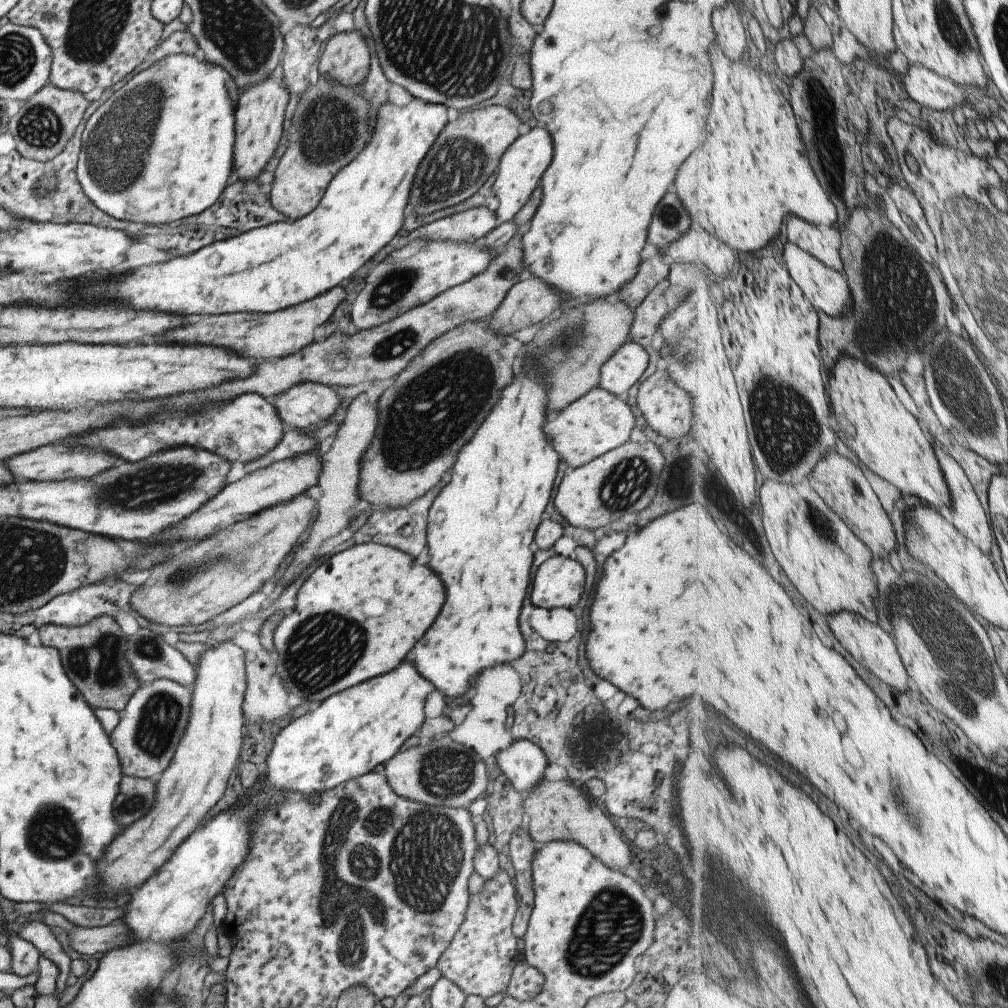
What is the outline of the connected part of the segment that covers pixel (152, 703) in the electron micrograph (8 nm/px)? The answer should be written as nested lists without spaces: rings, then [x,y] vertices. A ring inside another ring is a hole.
[[[158,678],[146,683],[140,683],[133,691],[125,708],[119,713],[120,719],[111,732],[110,740],[111,746],[116,750],[121,772],[125,776],[154,780],[167,768],[188,721],[190,689],[190,687],[176,683],[171,679]]]

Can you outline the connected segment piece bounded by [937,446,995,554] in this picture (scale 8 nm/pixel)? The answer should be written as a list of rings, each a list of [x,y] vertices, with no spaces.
[[[937,446],[937,456],[944,469],[952,496],[952,523],[986,554],[993,546],[994,530],[989,524],[985,507],[981,504],[971,479],[954,456]]]

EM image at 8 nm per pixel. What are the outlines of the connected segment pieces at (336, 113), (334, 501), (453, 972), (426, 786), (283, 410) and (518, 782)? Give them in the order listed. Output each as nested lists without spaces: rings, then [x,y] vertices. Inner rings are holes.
[[[320,75],[315,86],[304,91],[298,100],[287,130],[285,151],[278,160],[270,188],[273,210],[295,220],[309,214],[319,204],[327,183],[369,140],[367,103],[354,93],[357,87],[342,87]]]
[[[359,393],[348,404],[346,413],[340,419],[340,426],[336,430],[334,439],[330,442],[325,452],[321,452],[322,470],[319,472],[318,480],[316,481],[316,484],[322,490],[322,496],[316,500],[319,504],[319,516],[317,516],[316,522],[311,526],[309,533],[303,538],[299,548],[295,550],[293,561],[285,570],[283,578],[277,587],[284,585],[285,588],[287,585],[290,585],[292,580],[298,577],[315,560],[312,559],[312,556],[317,552],[319,545],[340,530],[348,528],[349,522],[353,520],[348,516],[348,510],[350,506],[353,506],[360,500],[356,495],[359,463],[375,432],[377,422],[376,410],[376,403],[374,405],[369,404],[366,394]]]
[[[499,867],[497,872],[483,883],[479,892],[468,896],[463,920],[447,948],[437,959],[436,966],[440,976],[453,981],[466,995],[485,999],[506,990],[511,971],[518,960],[517,939],[511,930],[516,911],[515,894],[513,880],[505,869]]]
[[[448,734],[431,739],[426,746],[397,751],[383,765],[382,774],[397,796],[434,807],[465,809],[483,795],[486,786],[486,766],[481,757],[468,746],[453,742]]]
[[[305,381],[294,384],[286,391],[272,396],[269,398],[269,402],[277,411],[281,421],[285,422],[287,426],[303,431],[325,424],[325,422],[329,421],[329,417],[332,418],[332,414],[336,411],[336,408],[343,402],[343,398],[338,400],[336,397],[337,395],[333,386]]]
[[[513,739],[507,748],[498,750],[494,754],[494,759],[511,786],[520,793],[526,793],[543,779],[543,768],[547,764],[543,751],[529,739]]]

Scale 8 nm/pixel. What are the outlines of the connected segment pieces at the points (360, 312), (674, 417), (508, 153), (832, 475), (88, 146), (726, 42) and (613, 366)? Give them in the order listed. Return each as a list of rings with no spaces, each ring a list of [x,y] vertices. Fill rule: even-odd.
[[[484,237],[471,243],[452,243],[448,241],[414,240],[402,248],[395,249],[382,262],[377,262],[365,276],[365,288],[355,296],[351,305],[350,323],[357,331],[364,331],[371,327],[389,322],[396,316],[411,310],[413,307],[425,304],[440,292],[464,283],[477,273],[484,271],[488,262],[494,257],[494,252],[484,252],[482,248]]]
[[[654,371],[639,385],[636,405],[649,428],[666,439],[678,439],[689,433],[691,420],[689,395],[681,390],[665,371]]]
[[[533,128],[527,134],[519,135],[501,155],[497,165],[497,178],[493,183],[494,196],[499,206],[494,212],[497,222],[512,220],[517,211],[527,202],[532,190],[537,186],[541,174],[551,162],[551,140],[543,128]]]
[[[831,451],[815,464],[815,470],[806,478],[809,486],[852,528],[864,543],[872,549],[874,558],[887,559],[897,548],[895,528],[889,513],[867,478],[863,465],[857,466],[851,458]]]
[[[174,54],[159,59],[145,70],[134,74],[121,88],[115,90],[85,121],[82,135],[80,136],[81,144],[76,162],[76,177],[81,190],[90,203],[114,219],[141,222],[144,225],[165,224],[165,222],[173,222],[180,218],[187,219],[209,208],[217,200],[221,192],[223,192],[225,185],[231,181],[233,172],[234,113],[231,110],[231,106],[229,106],[227,82],[231,82],[231,77],[219,66],[207,64],[203,60],[196,60],[189,55]]]
[[[730,3],[717,12],[717,20],[713,20],[717,28],[717,40],[723,48],[723,52],[731,60],[741,61],[741,56],[747,50],[747,39],[749,37],[747,24],[741,20],[741,12],[737,6]]]
[[[635,341],[623,343],[601,365],[598,386],[611,394],[620,396],[639,380],[647,368],[647,353]]]

